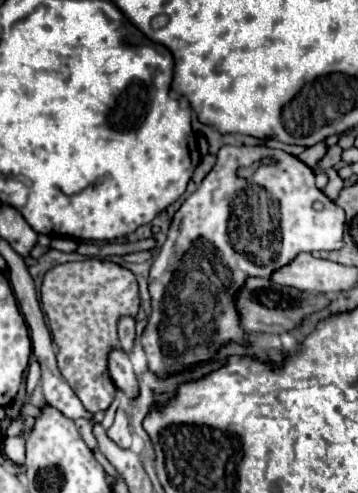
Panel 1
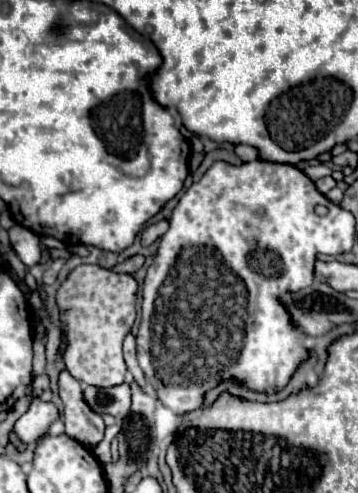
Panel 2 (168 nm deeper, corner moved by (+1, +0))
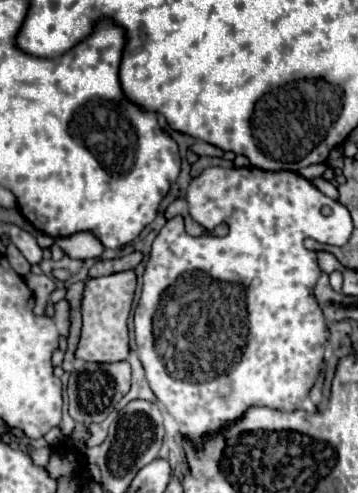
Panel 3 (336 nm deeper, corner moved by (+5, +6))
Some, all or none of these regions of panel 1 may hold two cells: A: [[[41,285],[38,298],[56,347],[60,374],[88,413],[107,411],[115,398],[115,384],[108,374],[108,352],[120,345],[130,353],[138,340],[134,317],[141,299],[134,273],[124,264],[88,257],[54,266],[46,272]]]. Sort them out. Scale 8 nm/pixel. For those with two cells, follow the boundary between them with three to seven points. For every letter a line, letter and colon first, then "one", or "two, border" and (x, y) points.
A: two, border (133, 317), (124, 315), (117, 321), (116, 332), (119, 344)

